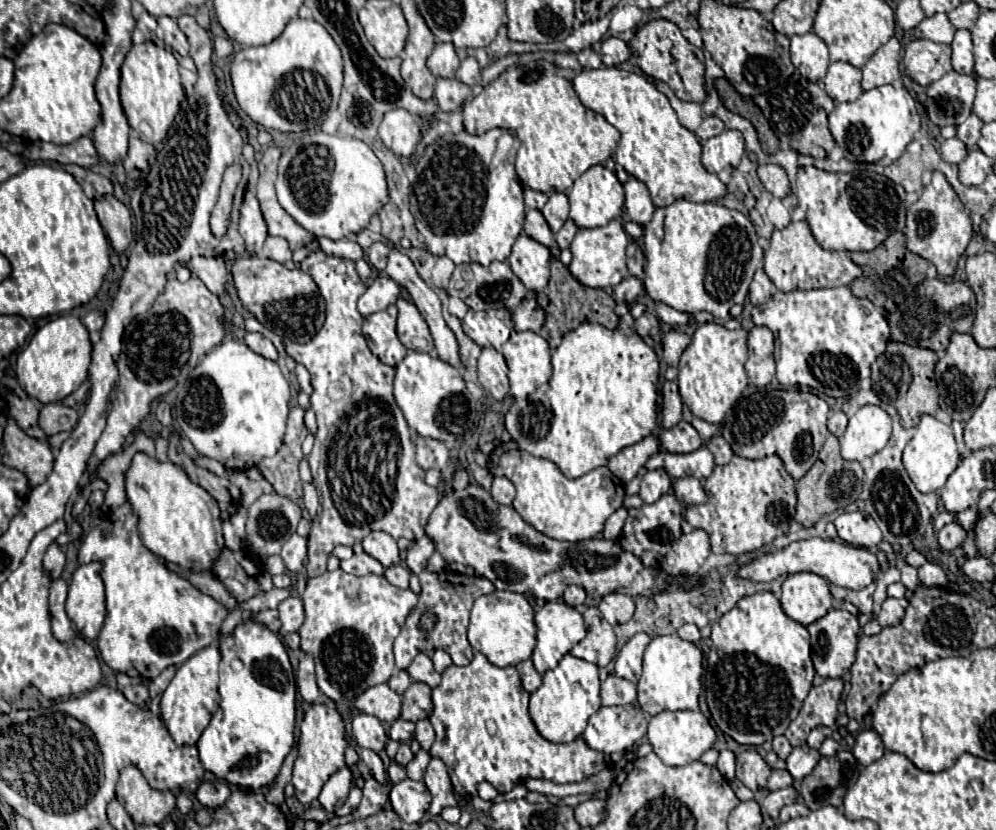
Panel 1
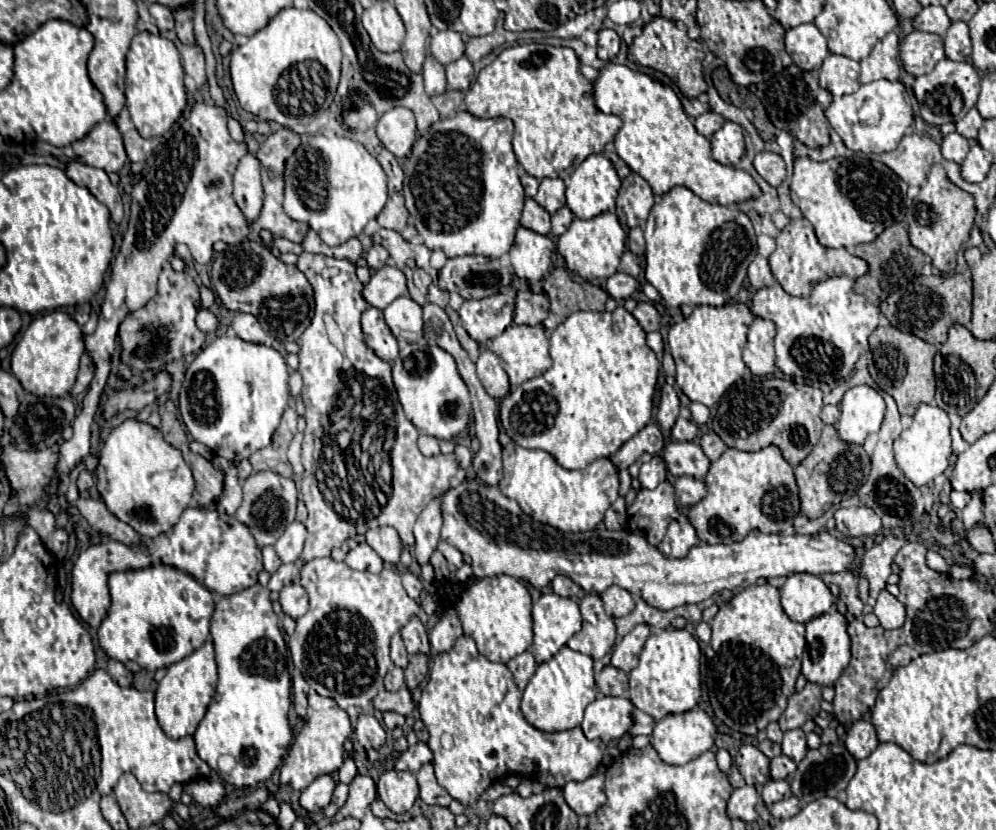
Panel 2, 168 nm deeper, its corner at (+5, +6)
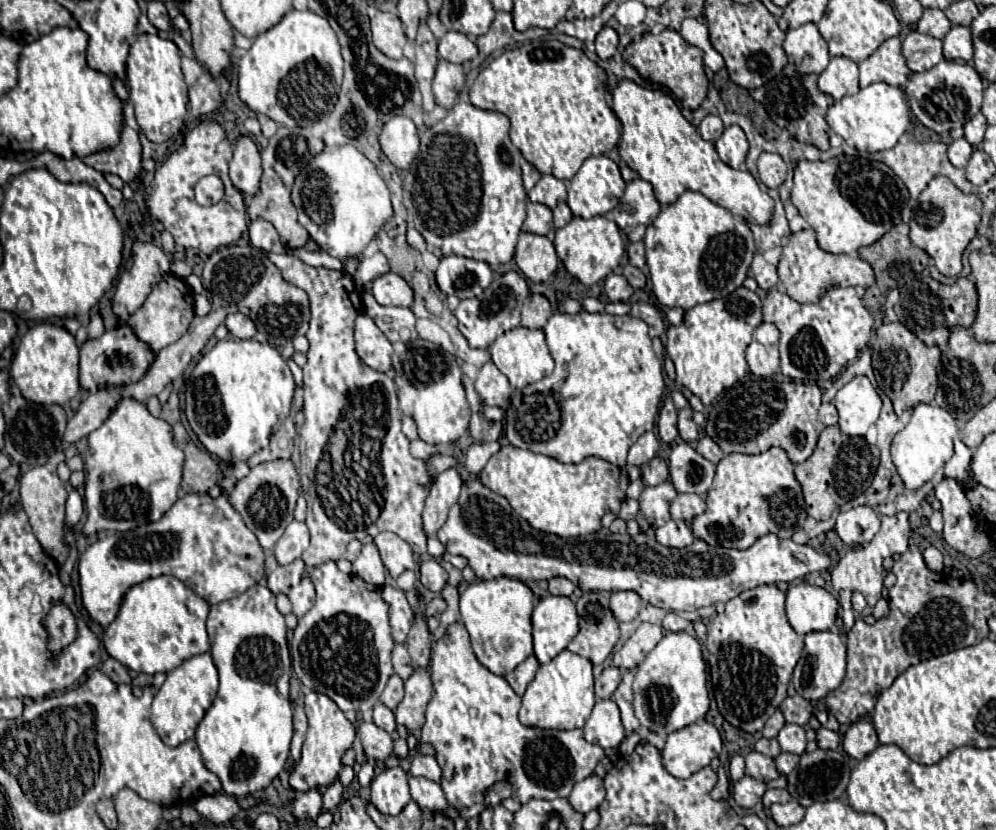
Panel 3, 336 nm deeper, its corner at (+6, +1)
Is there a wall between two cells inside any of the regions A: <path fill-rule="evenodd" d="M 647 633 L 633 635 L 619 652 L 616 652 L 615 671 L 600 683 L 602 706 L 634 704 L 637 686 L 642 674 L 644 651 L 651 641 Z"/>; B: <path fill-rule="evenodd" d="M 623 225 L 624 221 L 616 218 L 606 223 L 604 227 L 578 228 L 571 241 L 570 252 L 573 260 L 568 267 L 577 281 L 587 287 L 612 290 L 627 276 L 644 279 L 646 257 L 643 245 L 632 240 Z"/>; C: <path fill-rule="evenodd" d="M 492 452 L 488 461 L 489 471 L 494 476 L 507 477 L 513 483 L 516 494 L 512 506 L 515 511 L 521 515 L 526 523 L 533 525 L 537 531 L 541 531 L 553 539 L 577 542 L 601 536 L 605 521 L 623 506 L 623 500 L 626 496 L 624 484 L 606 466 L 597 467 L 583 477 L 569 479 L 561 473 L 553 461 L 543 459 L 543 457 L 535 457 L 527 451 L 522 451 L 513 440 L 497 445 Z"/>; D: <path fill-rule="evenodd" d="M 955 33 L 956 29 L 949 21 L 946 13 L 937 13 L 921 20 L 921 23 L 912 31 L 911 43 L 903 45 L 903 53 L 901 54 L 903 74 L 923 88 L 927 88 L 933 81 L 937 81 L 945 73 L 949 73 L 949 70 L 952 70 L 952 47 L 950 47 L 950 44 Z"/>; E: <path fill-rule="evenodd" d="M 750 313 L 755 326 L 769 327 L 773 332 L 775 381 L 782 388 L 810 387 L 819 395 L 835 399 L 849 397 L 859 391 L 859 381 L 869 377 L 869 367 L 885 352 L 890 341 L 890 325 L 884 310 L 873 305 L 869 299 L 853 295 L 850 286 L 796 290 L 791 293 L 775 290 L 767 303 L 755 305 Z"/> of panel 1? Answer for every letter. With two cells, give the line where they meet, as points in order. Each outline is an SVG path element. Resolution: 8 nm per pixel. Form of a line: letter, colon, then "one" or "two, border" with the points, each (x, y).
A: two, border (613, 672), (624, 678), (635, 684)
B: two, border (631, 239), (625, 248), (625, 263), (630, 275)
C: one
D: two, border (913, 38), (927, 38), (949, 45)
E: one

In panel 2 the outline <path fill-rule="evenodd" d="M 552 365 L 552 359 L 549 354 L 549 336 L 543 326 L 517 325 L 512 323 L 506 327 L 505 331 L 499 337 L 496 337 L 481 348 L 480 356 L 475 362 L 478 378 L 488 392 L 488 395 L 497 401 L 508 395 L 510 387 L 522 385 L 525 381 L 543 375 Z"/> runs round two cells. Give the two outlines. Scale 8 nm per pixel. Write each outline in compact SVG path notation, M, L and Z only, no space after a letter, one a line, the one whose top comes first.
M512 323L506 327L499 337L496 337L484 346L495 353L509 378L509 386L522 385L525 381L543 375L552 365L549 354L549 336L543 326L517 325Z
M482 347L475 367L478 378L488 395L497 401L501 401L508 395L510 390L508 374L502 369L500 358L495 353Z

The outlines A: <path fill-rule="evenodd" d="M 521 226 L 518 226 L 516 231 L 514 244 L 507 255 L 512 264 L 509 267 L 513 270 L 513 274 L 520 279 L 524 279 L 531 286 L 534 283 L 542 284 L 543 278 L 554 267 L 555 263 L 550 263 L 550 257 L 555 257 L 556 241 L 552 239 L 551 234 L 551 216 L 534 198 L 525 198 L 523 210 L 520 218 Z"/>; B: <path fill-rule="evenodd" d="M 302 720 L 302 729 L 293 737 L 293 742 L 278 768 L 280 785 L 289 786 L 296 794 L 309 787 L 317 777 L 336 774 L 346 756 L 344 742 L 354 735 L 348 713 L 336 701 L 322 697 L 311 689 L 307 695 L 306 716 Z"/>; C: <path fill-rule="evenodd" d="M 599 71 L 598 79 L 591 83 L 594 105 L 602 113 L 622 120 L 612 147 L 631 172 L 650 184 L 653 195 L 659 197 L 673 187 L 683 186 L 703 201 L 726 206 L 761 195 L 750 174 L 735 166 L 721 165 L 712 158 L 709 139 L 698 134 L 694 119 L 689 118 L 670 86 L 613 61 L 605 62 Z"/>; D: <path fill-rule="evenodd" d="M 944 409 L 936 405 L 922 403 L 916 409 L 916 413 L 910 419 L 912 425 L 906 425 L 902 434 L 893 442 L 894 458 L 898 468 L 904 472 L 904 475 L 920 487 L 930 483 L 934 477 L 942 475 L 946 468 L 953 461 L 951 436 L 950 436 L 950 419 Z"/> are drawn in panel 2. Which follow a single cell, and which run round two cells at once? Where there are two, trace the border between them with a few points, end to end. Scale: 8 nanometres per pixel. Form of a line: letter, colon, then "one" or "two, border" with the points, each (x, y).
A: two, border (521, 226), (523, 225), (535, 232), (549, 235)
B: one
C: one
D: one

